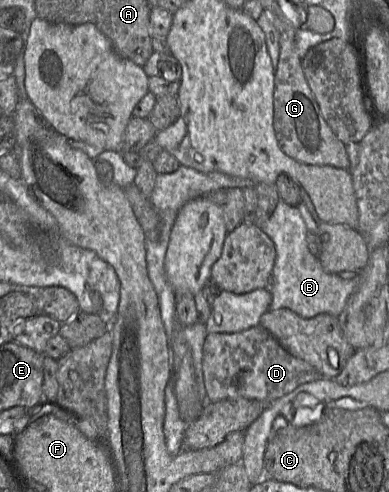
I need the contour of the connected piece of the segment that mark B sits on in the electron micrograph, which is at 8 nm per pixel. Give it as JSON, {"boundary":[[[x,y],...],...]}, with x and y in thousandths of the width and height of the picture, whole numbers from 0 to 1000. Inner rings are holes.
{"boundary":[[[717,404],[699,439],[666,463],[704,494],[710,526],[697,563],[707,569],[699,612],[692,630],[743,628],[776,646],[805,646],[820,638],[874,640],[895,608],[923,581],[923,555],[905,567],[874,565],[866,557],[835,551],[815,522],[805,520],[789,496],[789,463],[763,421],[735,415]]]}

